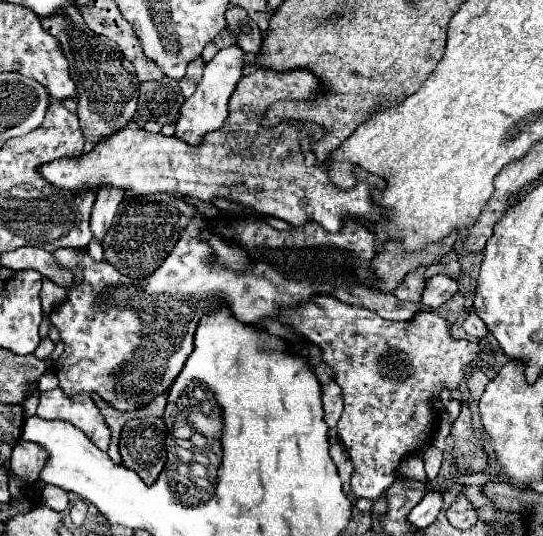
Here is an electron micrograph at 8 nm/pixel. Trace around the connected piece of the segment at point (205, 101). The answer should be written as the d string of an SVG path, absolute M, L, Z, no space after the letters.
M236 45L222 49L214 55L214 59L204 67L204 77L196 89L196 93L184 101L184 107L180 111L174 137L186 141L188 145L198 145L202 137L210 131L216 131L222 127L222 123L228 117L228 99L236 87L236 83L242 77L244 67L244 51L240 51Z

